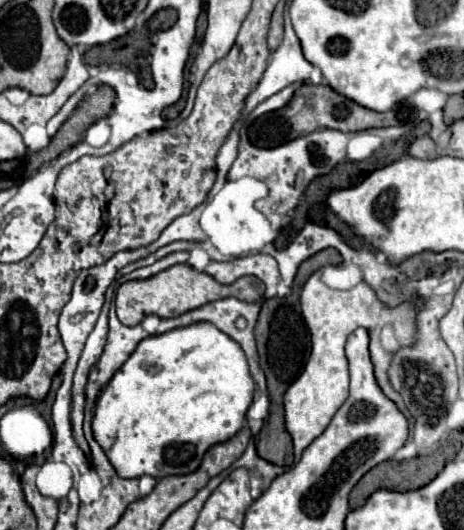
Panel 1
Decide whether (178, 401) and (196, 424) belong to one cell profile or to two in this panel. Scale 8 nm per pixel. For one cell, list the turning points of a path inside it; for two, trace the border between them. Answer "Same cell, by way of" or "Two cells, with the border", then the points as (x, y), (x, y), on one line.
Same cell, by way of (183, 411), (199, 417)

